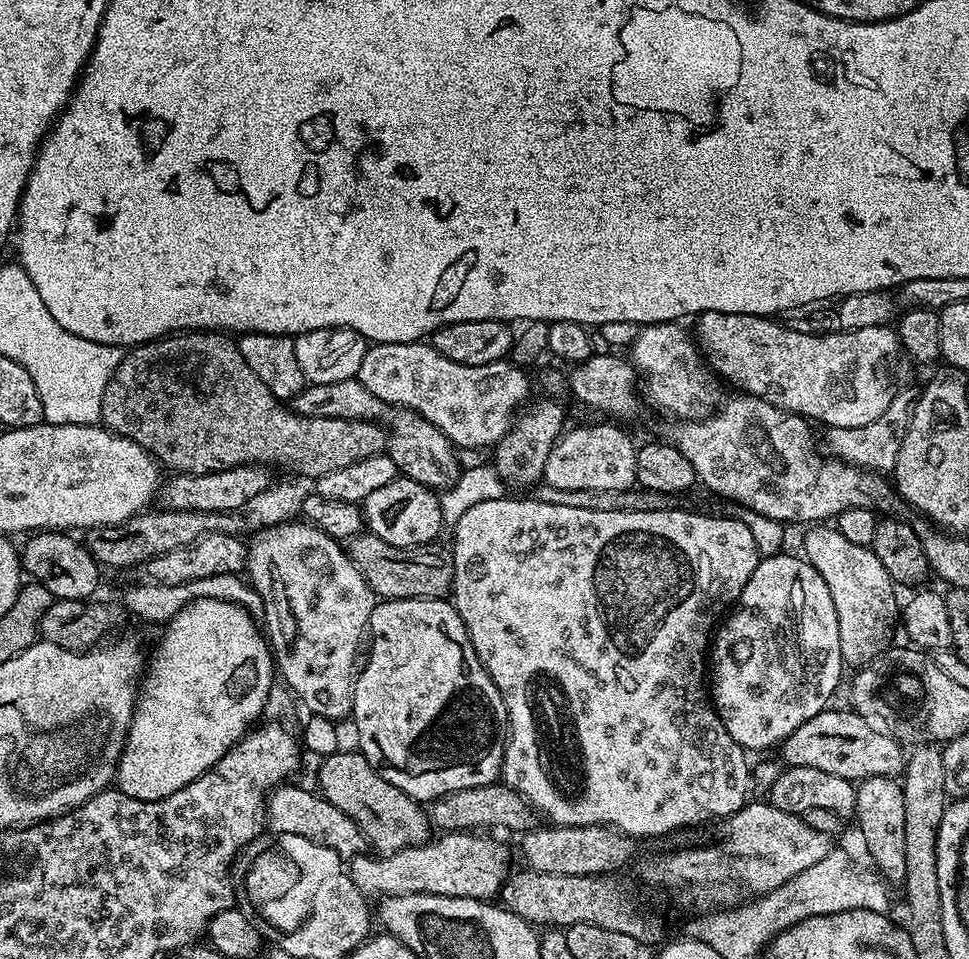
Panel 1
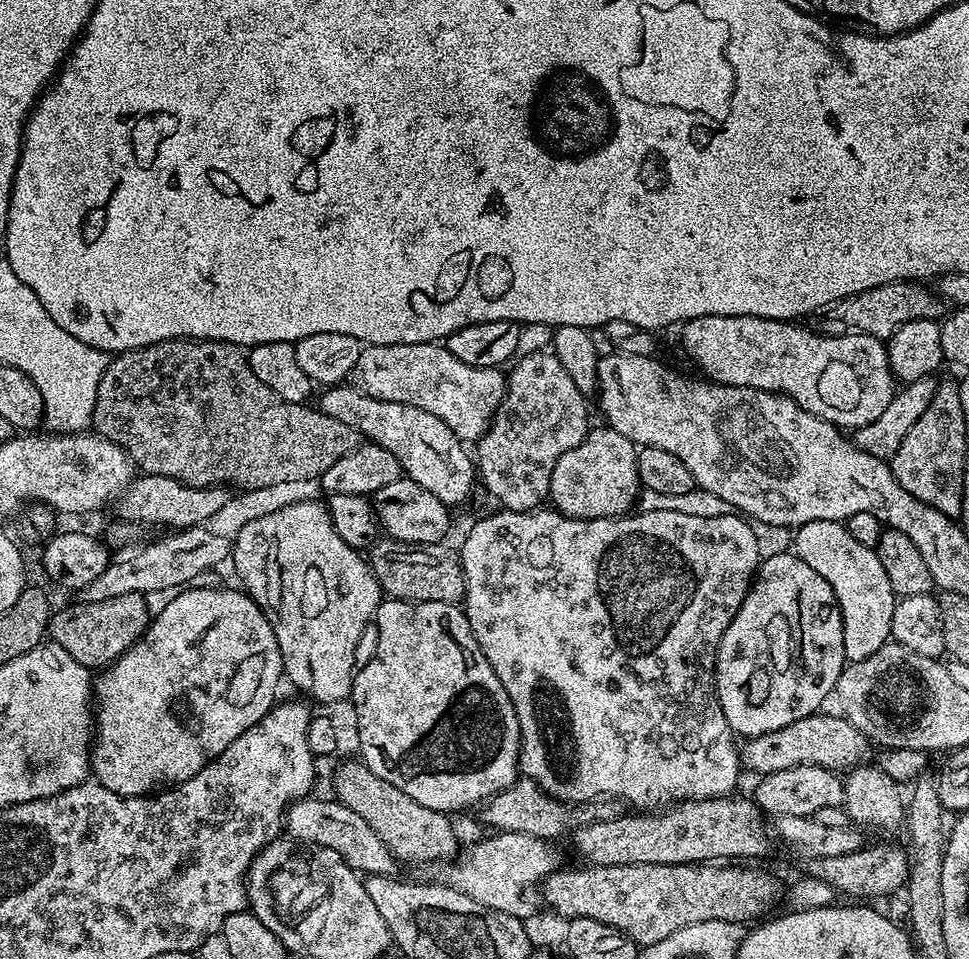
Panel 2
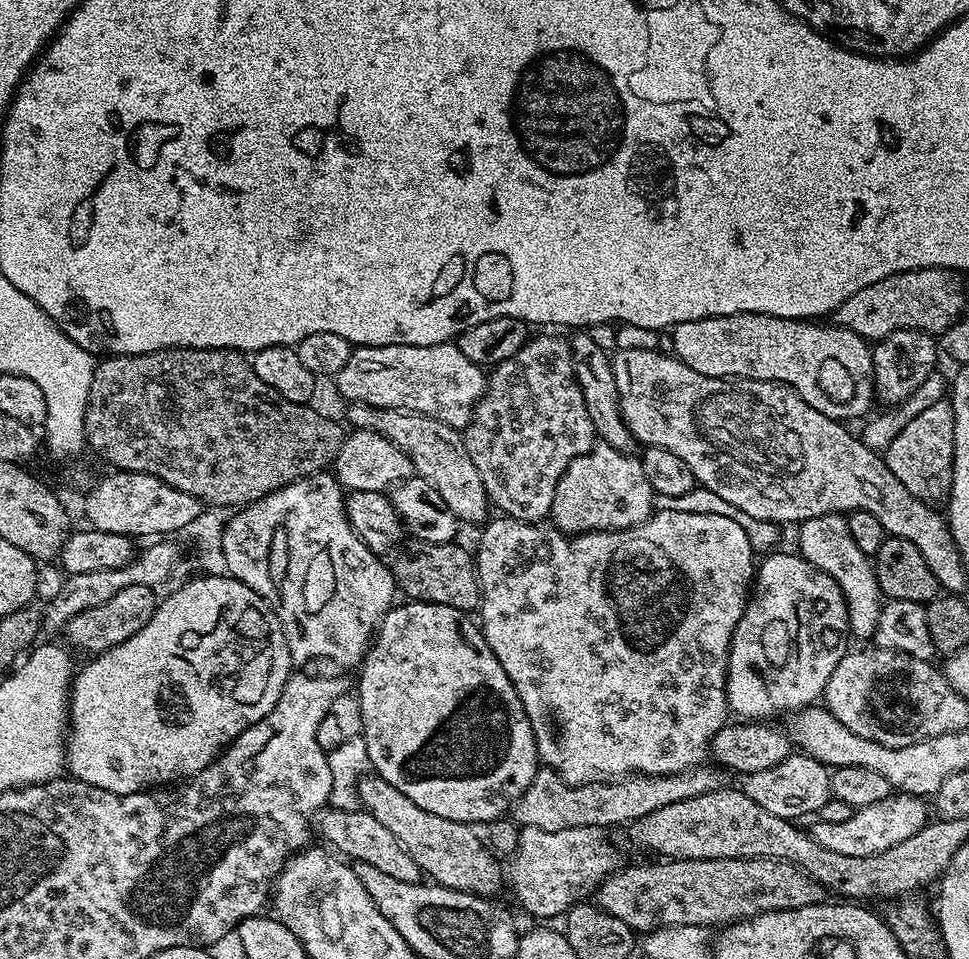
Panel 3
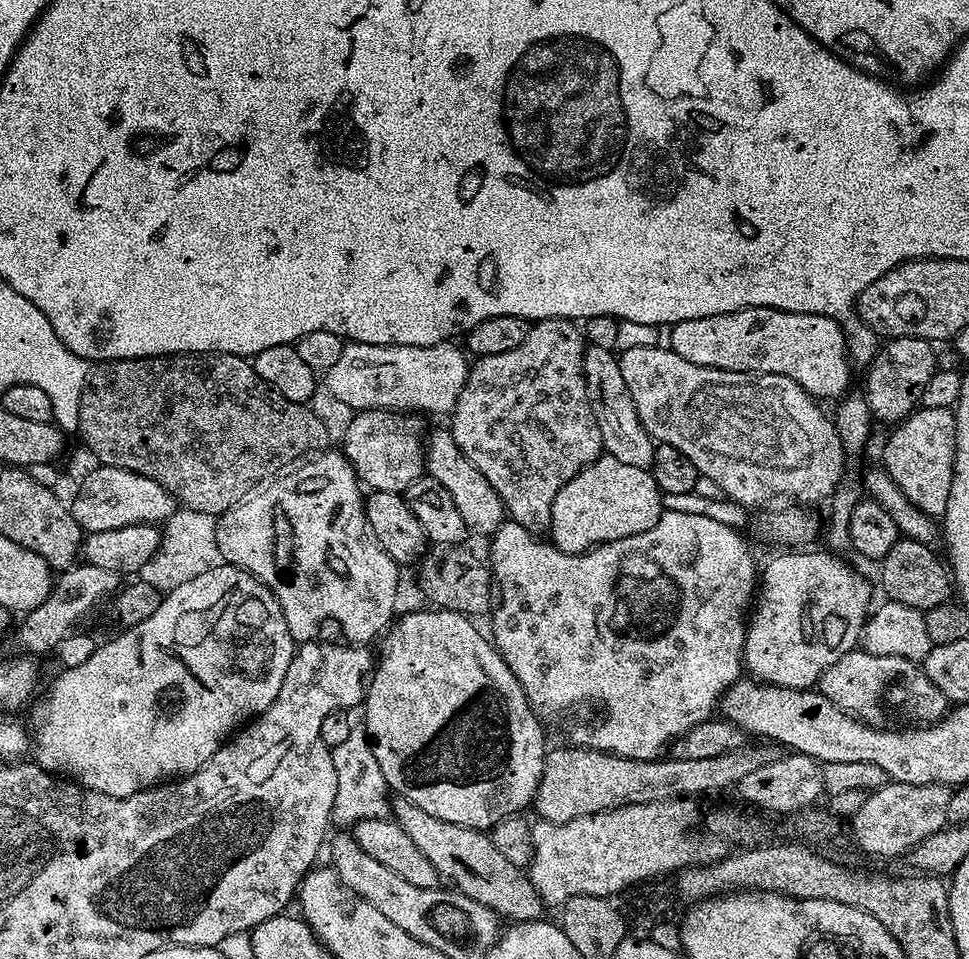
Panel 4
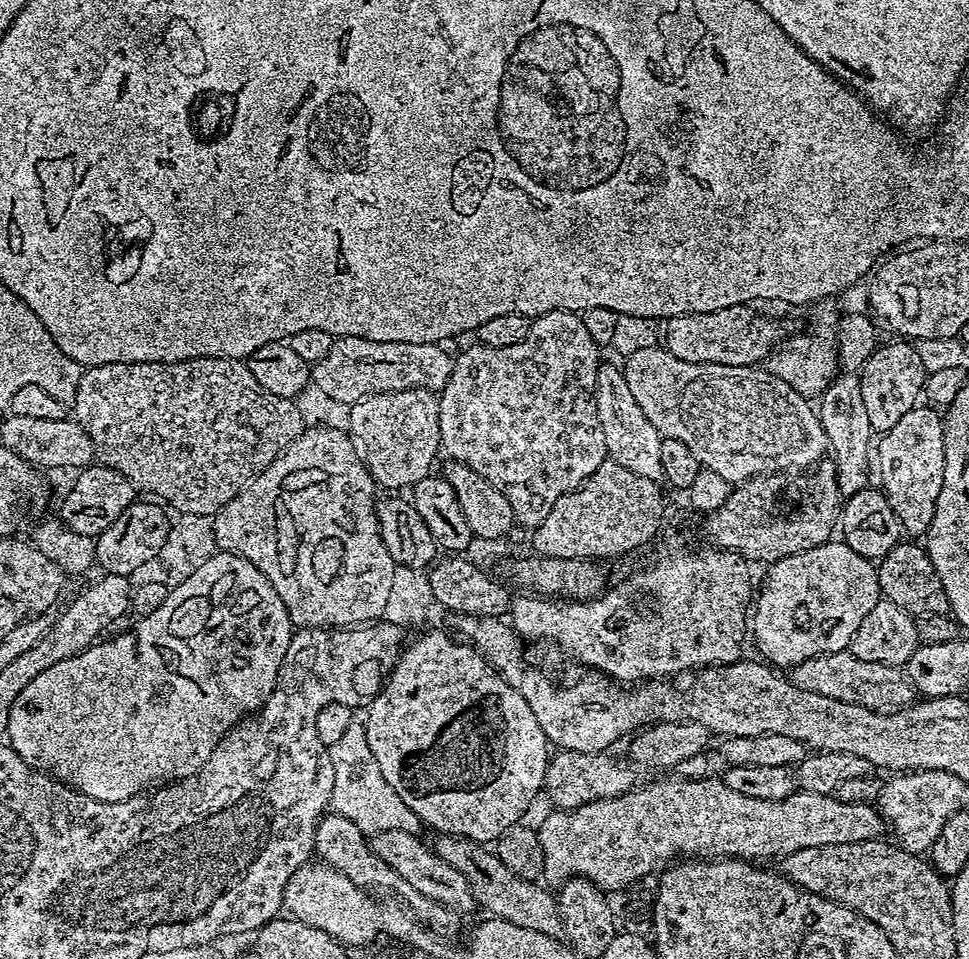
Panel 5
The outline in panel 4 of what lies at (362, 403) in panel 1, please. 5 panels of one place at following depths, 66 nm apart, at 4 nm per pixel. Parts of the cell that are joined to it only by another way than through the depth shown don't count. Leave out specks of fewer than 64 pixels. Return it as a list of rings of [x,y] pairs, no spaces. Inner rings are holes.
[[[447,427],[436,428],[429,434],[428,440],[423,445],[424,466],[427,475],[433,476],[454,498],[454,506],[458,506],[458,514],[462,514],[462,522],[466,522],[469,533],[476,532],[484,538],[491,537],[493,532],[500,529],[500,525],[505,523],[506,511],[502,498],[497,490],[482,476],[475,468],[474,463],[463,456],[462,450],[455,444],[452,433]]]

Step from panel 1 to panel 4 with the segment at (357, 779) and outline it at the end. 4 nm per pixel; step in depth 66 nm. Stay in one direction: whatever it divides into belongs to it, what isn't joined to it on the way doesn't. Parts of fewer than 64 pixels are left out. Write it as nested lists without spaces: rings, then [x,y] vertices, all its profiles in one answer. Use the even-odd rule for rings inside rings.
[[[403,798],[395,801],[394,819],[403,832],[410,834],[410,842],[430,858],[430,866],[434,866],[445,881],[449,880],[447,883],[455,891],[474,898],[474,902],[482,902],[482,906],[494,910],[497,916],[508,922],[538,920],[545,915],[544,899],[536,893],[527,871],[514,866],[514,862],[498,850],[487,831],[442,822],[442,818],[426,814],[426,810]]]

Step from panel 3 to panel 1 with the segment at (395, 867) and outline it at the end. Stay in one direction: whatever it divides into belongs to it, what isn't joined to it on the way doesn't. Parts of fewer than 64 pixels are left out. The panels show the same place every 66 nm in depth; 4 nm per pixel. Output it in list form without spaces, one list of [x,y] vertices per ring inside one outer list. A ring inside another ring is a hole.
[[[281,786],[269,795],[266,801],[266,824],[276,834],[298,834],[334,850],[341,858],[359,856],[365,851],[366,841],[358,826],[342,810],[338,810],[329,800],[315,791],[307,792],[304,788]]]

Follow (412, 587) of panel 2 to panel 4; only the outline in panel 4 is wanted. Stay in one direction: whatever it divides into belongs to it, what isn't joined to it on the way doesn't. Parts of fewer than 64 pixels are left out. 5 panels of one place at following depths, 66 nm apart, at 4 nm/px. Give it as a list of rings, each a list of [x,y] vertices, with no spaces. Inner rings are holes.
[[[441,544],[425,551],[419,561],[418,588],[429,600],[429,605],[445,612],[460,612],[469,618],[477,618],[489,611],[494,604],[494,577],[489,565],[480,560],[468,560],[467,547]]]

